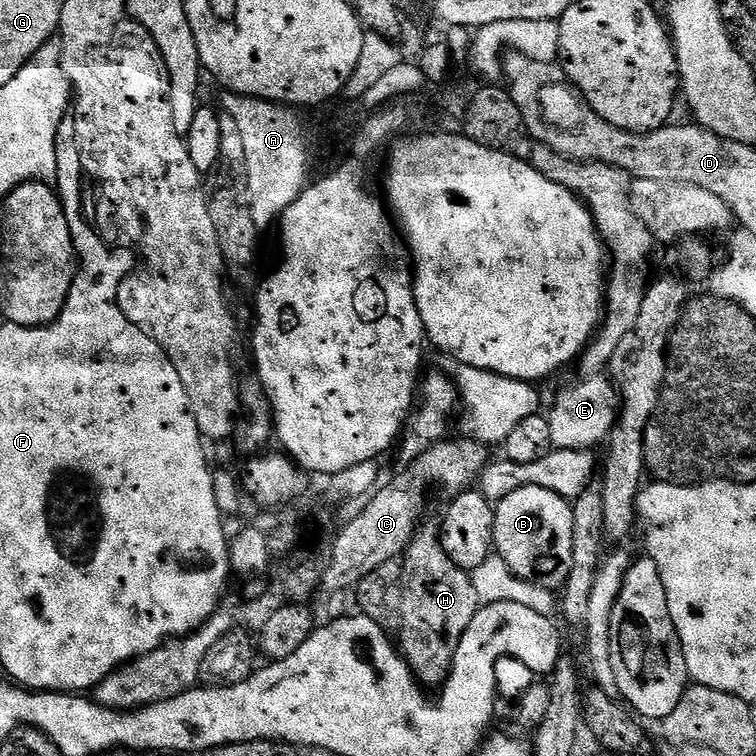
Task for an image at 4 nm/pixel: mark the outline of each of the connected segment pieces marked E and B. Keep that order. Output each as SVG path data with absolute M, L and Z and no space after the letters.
M607 375L586 376L577 379L577 384L564 388L552 404L552 412L547 413L553 449L565 448L587 452L607 441L616 421L617 398L612 381Z
M526 486L522 490L514 490L514 494L506 494L494 508L494 530L492 543L495 555L501 556L506 565L518 579L539 587L560 590L568 581L570 566L574 558L574 514L572 504L563 500L550 490L542 490L542 486Z

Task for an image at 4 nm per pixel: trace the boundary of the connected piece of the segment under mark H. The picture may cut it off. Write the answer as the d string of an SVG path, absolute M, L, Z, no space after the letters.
M421 523L407 548L404 549L402 563L404 565L404 601L398 633L398 648L411 668L413 676L420 681L421 685L440 686L447 680L452 670L454 654L462 642L462 634L466 634L470 622L474 622L474 614L482 605L472 585L471 575L458 567L441 546L439 523Z

